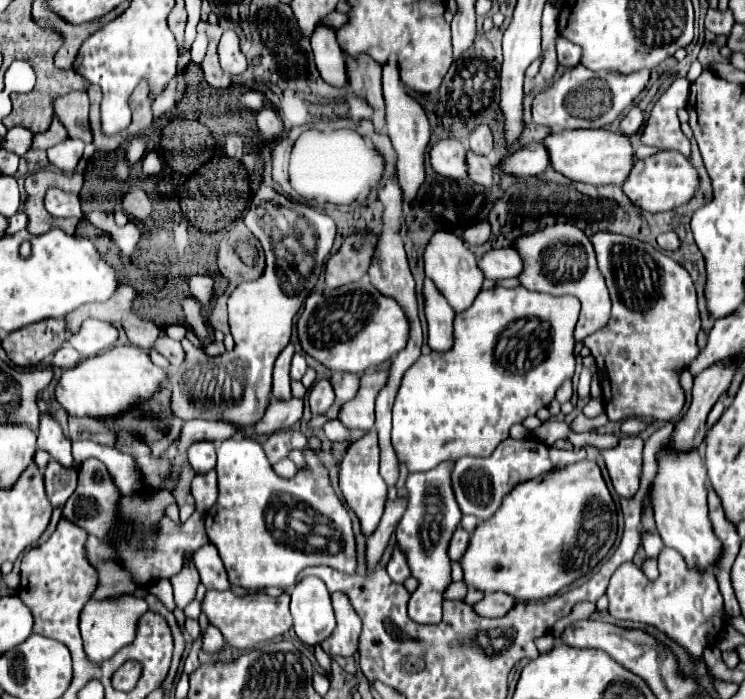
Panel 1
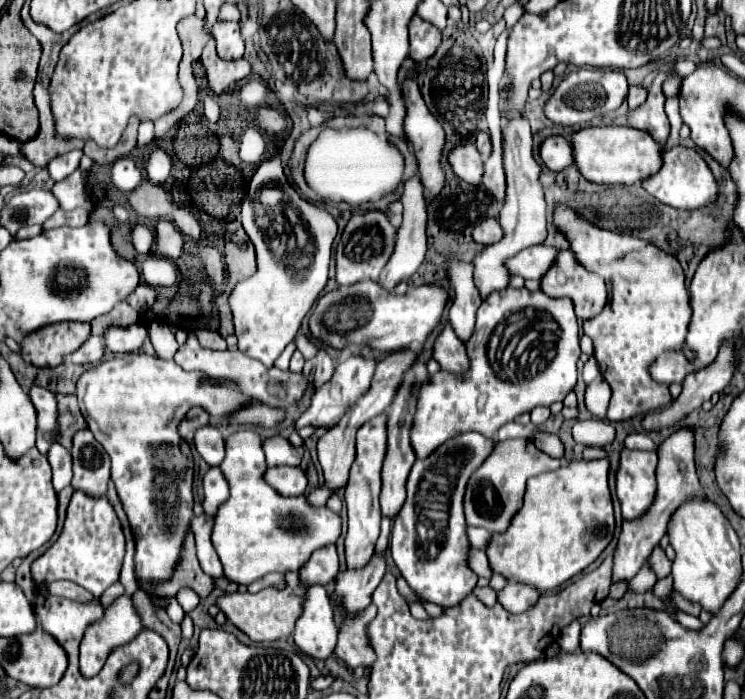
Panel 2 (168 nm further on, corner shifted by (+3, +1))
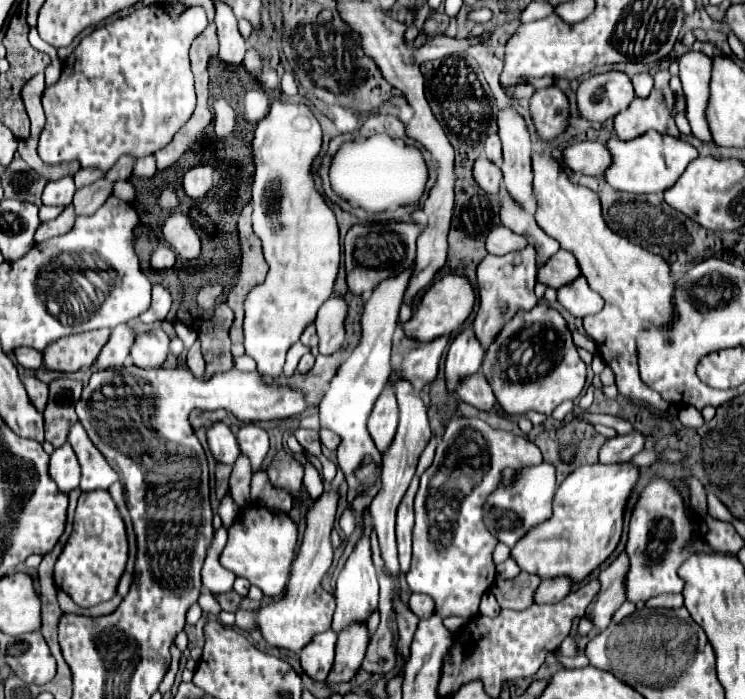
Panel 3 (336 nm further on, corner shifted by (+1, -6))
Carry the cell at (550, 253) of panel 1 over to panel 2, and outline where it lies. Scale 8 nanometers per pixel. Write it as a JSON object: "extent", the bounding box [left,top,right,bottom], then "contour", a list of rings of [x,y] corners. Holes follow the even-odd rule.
{"extent":[541,251,607,319],"contour":[[[563,251],[557,265],[541,279],[541,289],[549,297],[569,297],[579,319],[593,319],[607,303],[605,281],[577,265],[571,251]]]}

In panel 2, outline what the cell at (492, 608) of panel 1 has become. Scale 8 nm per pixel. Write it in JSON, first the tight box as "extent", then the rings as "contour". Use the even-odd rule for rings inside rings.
{"extent":[499,583,541,613],"contour":[[[509,583],[503,591],[499,591],[499,603],[505,605],[511,613],[523,613],[525,609],[531,609],[541,597],[541,591],[533,585],[525,583]]]}

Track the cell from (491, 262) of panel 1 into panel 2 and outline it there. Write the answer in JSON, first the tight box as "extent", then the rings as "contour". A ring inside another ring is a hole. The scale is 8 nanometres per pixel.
{"extent":[509,245,559,279],"contour":[[[549,245],[529,247],[509,261],[509,269],[513,269],[513,275],[521,275],[523,279],[541,279],[555,265],[559,253],[557,247]]]}

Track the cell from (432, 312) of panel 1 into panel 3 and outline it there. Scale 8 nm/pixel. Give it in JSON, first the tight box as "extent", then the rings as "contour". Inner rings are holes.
{"extent":[457,372,495,410],"contour":[[[481,372],[463,376],[463,380],[457,386],[457,396],[463,402],[467,402],[479,410],[493,410],[493,406],[495,406],[495,396],[491,392],[491,386]]]}

